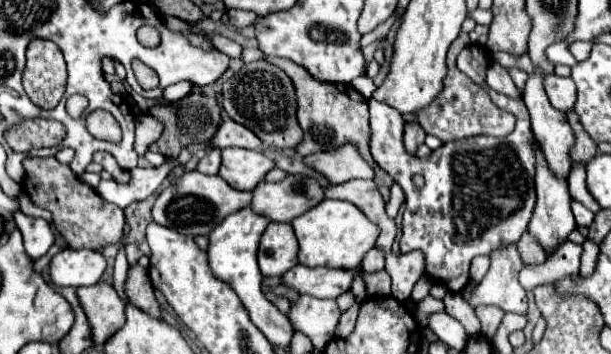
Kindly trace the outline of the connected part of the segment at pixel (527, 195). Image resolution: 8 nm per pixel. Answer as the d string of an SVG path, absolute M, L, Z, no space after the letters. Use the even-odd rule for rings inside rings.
M471 44L465 50L461 50L461 54L457 56L457 68L463 74L467 74L473 82L477 82L479 86L485 86L491 100L499 108L515 114L517 126L503 140L493 138L493 136L473 136L473 138L467 138L461 142L447 142L441 148L433 150L429 158L417 158L417 156L407 154L407 150L403 146L406 122L401 118L401 114L397 110L393 110L391 106L385 106L377 100L369 100L371 154L373 154L375 162L393 176L393 180L405 190L405 196L407 196L405 214L403 214L401 252L405 254L411 250L421 250L425 254L427 274L433 280L443 280L451 292L461 292L469 284L469 264L475 256L491 254L493 250L507 246L507 244L515 244L521 238L521 234L527 230L527 224L529 224L529 218L531 218L533 206L535 206L535 186L533 186L535 158L533 158L533 148L531 148L533 136L531 136L529 112L527 112L523 100L509 98L509 96L499 94L487 86L487 82L485 82L487 66L489 66L489 56L487 56L485 48L481 48L481 46ZM415 174L421 174L425 178L423 188L415 188L415 184L413 184Z

